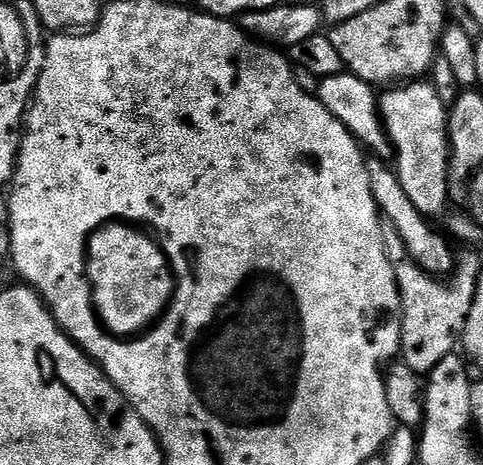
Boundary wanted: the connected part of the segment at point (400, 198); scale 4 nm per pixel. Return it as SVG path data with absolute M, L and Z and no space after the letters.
M372 159L368 161L368 174L370 175L370 191L376 200L376 208L385 221L394 223L410 259L418 263L420 269L441 279L447 278L456 268L457 256L448 247L447 241L435 229L433 222L424 217L418 208L414 207L412 200L406 195L399 183L395 168L387 160Z

